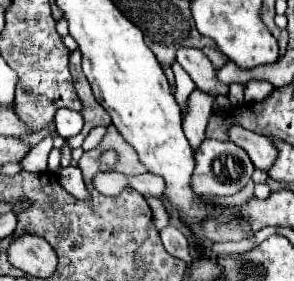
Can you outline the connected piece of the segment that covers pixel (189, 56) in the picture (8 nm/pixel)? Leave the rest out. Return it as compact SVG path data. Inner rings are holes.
M180 49L176 61L190 75L190 79L196 83L196 89L200 89L208 95L214 95L214 97L228 95L228 85L218 81L214 65L200 49Z

